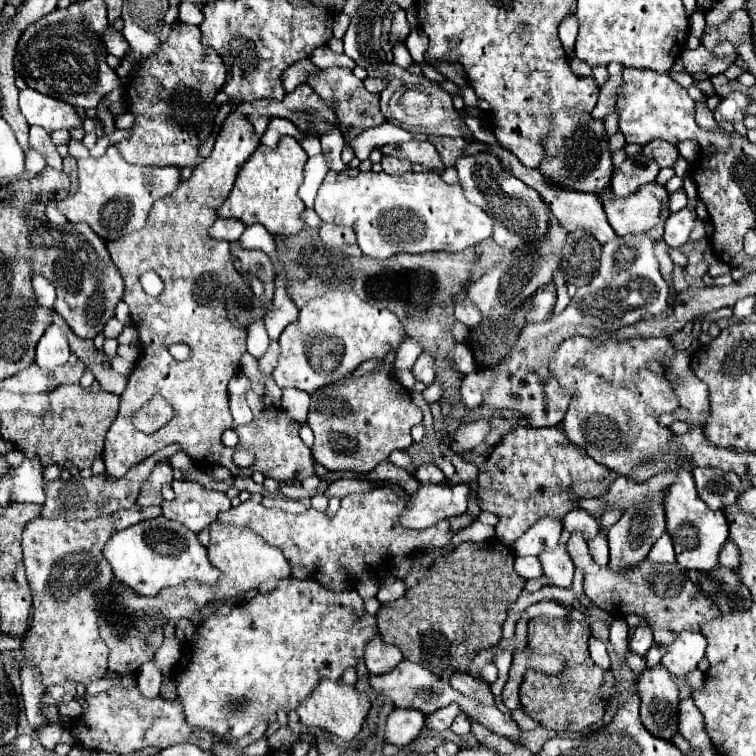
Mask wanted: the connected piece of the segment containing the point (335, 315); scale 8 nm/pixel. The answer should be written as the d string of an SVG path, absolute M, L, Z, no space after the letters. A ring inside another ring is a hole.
M326 292L300 308L298 318L284 328L280 336L282 354L274 368L274 380L280 388L296 388L312 394L350 374L364 360L384 358L404 336L402 322L388 308L370 306L354 292Z

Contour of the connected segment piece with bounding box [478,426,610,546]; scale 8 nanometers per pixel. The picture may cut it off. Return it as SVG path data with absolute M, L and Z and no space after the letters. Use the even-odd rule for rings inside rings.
M516 426L500 440L500 444L494 446L486 468L480 470L478 504L482 510L492 512L500 518L496 536L510 546L540 518L548 516L562 522L570 510L578 508L578 496L570 494L572 484L588 480L602 484L608 476L610 470L590 458L586 450L572 444L562 428Z

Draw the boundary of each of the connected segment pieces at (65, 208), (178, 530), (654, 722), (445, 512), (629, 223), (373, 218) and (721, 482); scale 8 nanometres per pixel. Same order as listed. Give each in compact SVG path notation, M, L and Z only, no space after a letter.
M108 146L108 150L100 158L88 156L78 160L78 180L78 190L60 200L58 210L70 222L90 224L100 238L116 240L124 234L144 228L152 204L178 188L180 168L130 164L122 158L116 146Z
M164 516L138 522L126 530L118 530L106 542L104 556L112 566L114 578L142 596L156 596L160 590L180 586L188 580L210 586L220 576L220 572L210 564L208 552L200 544L198 536L180 522L168 520Z
M658 664L638 676L638 694L642 698L640 716L646 730L658 738L672 740L678 726L678 688L670 672Z
M422 484L402 514L402 526L428 528L444 518L464 514L468 496L468 484Z
M650 182L626 198L612 198L604 202L610 226L618 236L648 232L656 226L662 212L668 208L668 190Z
M368 170L334 182L324 180L314 210L324 222L354 228L360 250L380 260L398 252L462 252L492 236L492 218L480 206L468 202L460 186L446 184L434 172L388 176L386 172Z
M696 466L692 472L694 472L698 496L710 508L722 510L734 504L742 488L742 480L738 478L736 472L724 472L720 468L710 468L710 466Z

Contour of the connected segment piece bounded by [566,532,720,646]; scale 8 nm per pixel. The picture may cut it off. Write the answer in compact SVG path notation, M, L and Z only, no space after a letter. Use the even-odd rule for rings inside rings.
M574 532L570 536L566 550L572 556L576 570L580 570L584 574L584 578L586 578L586 574L590 576L584 580L584 592L592 600L592 604L606 612L612 612L612 616L620 616L620 618L626 614L644 616L646 620L650 620L650 626L654 630L654 640L658 646L672 644L676 640L676 636L684 630L698 632L706 622L720 616L718 606L710 598L706 598L704 594L698 592L698 588L690 582L686 570L682 566L678 566L676 562L658 564L658 562L650 562L646 558L642 564L638 564L636 568L630 568L622 574L614 574L614 572L610 572L608 566L598 566L598 564L594 564L594 570L592 570L590 564L594 560L590 558L586 540L578 532Z

